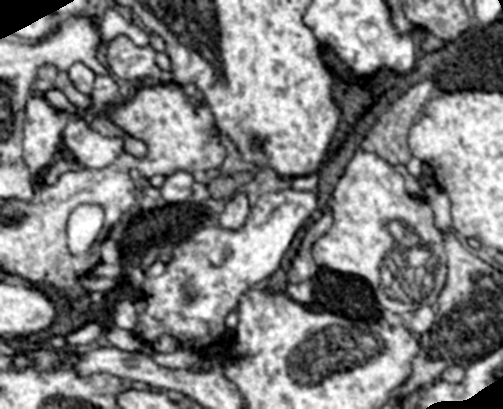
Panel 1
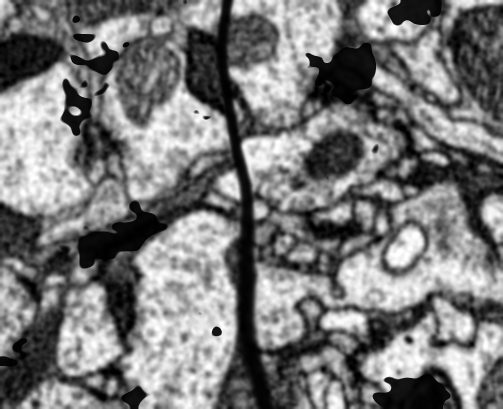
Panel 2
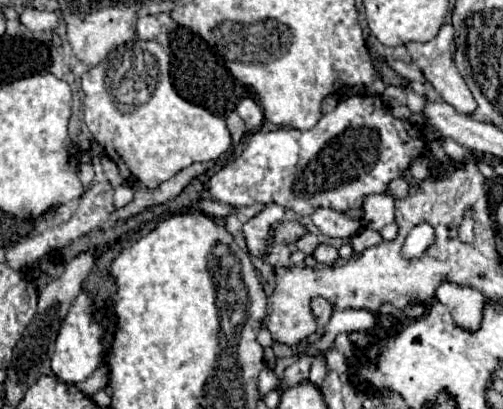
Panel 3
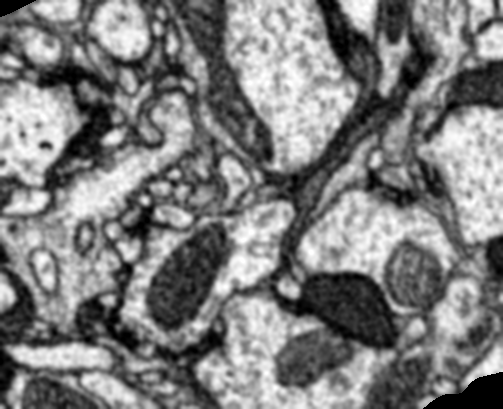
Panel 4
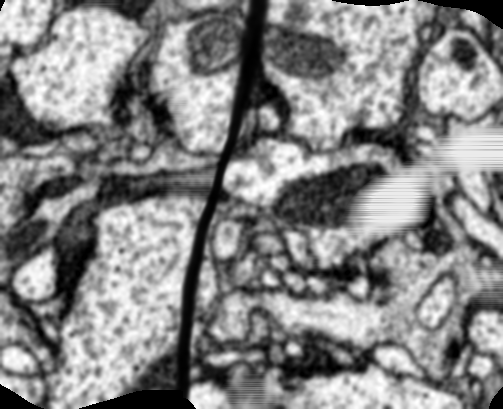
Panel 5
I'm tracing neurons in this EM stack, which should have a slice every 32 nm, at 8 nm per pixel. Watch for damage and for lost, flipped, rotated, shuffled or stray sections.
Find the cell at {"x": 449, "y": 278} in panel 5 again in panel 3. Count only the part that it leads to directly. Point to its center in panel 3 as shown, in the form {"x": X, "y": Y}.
{"x": 466, "y": 231}

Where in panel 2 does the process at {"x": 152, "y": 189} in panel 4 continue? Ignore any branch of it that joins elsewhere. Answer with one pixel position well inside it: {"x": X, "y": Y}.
{"x": 303, "y": 256}

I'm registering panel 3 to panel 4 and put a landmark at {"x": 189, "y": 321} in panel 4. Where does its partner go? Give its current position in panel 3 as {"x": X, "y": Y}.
{"x": 354, "y": 121}

